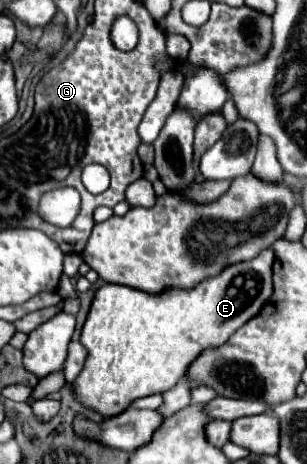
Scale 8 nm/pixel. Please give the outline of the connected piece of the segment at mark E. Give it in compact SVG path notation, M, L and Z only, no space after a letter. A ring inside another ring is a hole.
M268 248L260 252L254 260L228 266L218 276L200 282L192 290L170 288L162 294L146 294L132 290L128 286L104 284L96 290L90 314L82 328L80 342L88 350L86 364L80 376L70 384L74 398L104 418L122 414L136 398L162 394L176 386L176 382L186 374L188 366L208 348L222 346L244 322L254 318L264 302L272 296L272 262L274 252Z

